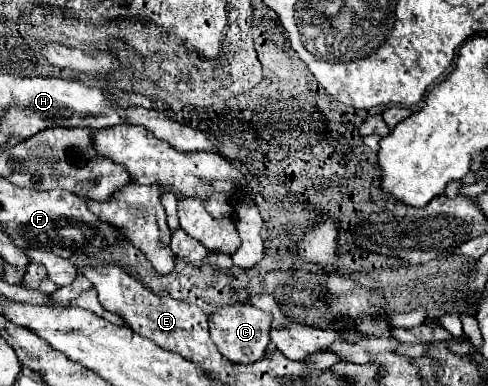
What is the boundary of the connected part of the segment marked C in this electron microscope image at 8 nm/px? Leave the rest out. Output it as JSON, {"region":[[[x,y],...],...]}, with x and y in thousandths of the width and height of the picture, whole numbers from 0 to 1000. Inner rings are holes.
{"region":[[[467,788],[451,793],[434,819],[430,819],[430,876],[451,907],[459,927],[471,938],[488,943],[516,943],[529,927],[541,922],[545,896],[549,896],[549,860],[557,839],[557,819],[549,808],[537,808],[520,798],[516,788]]]}

